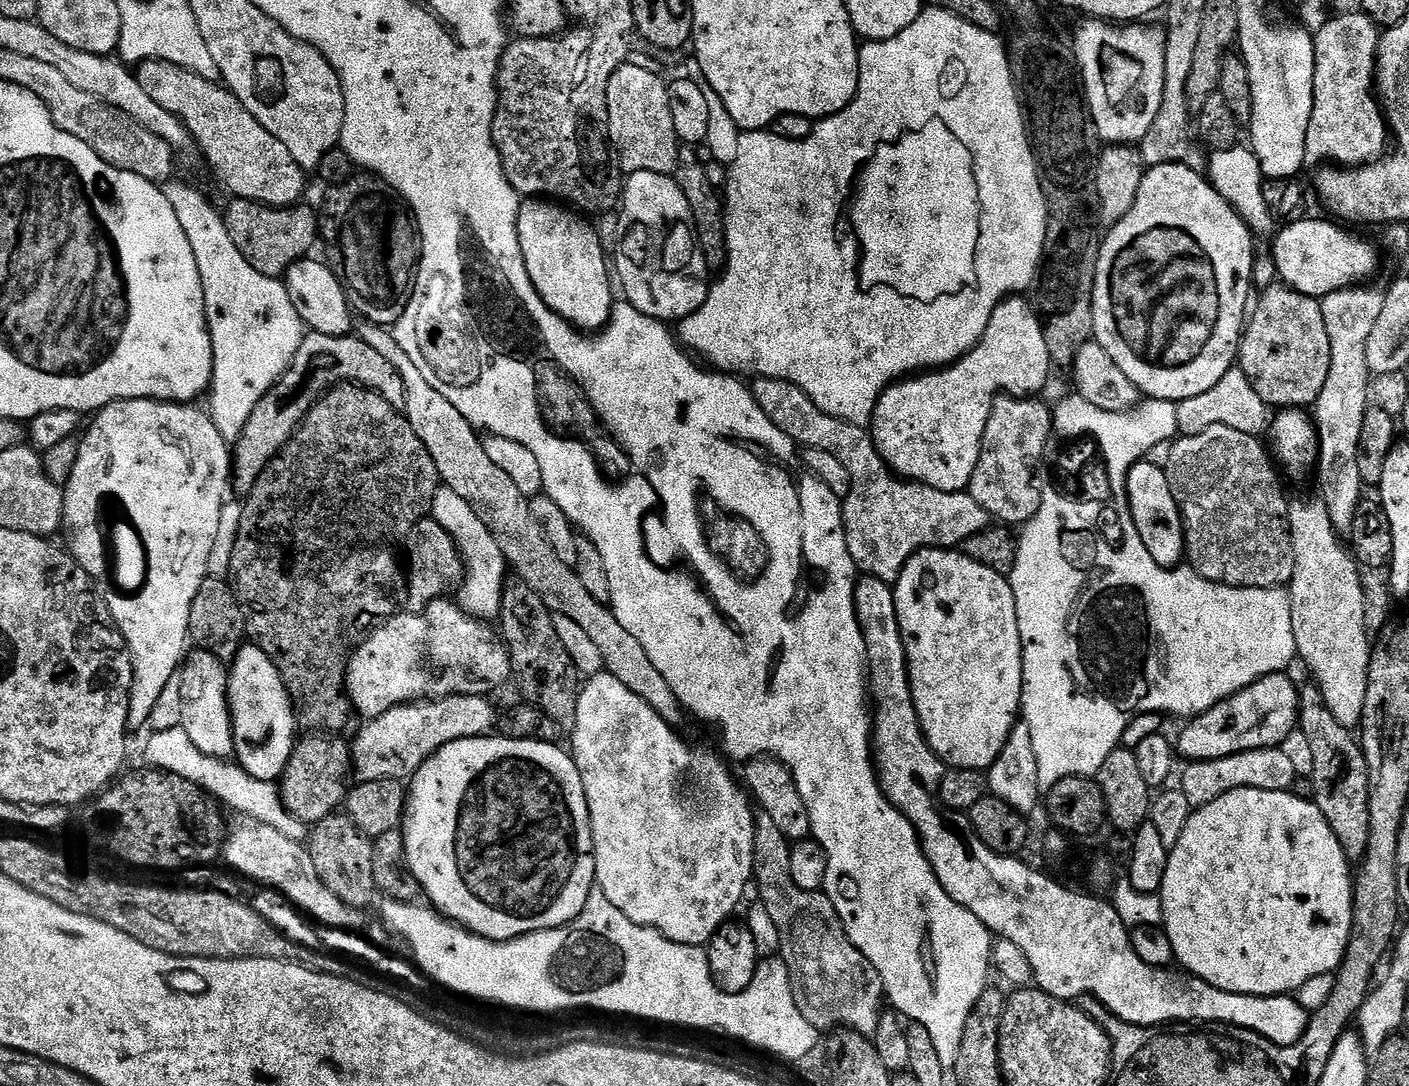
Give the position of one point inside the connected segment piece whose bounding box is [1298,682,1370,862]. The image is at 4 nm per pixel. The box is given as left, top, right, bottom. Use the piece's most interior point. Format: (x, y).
(1339, 780)

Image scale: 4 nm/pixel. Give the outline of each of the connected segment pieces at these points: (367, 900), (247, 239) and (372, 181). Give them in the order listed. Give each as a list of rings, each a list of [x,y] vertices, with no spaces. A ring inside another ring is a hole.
[[[333,814],[318,822],[310,832],[306,847],[314,862],[314,870],[318,878],[344,904],[352,908],[368,910],[372,903],[378,900],[376,883],[374,882],[374,850],[373,841],[365,836],[347,815]],[[312,836],[312,841],[311,840]]]
[[[229,199],[228,209],[223,209],[224,225],[230,230],[238,254],[258,270],[258,274],[283,277],[294,262],[305,259],[316,244],[316,212],[301,202],[290,208],[271,208],[253,200]]]
[[[354,174],[345,184],[327,191],[324,204],[337,220],[332,232],[340,247],[338,275],[348,293],[349,305],[370,324],[393,326],[403,321],[412,300],[421,253],[416,222],[403,196],[371,174]]]

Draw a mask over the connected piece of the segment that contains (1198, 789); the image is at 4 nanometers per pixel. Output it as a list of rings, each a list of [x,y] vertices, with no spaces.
[[[1279,746],[1275,748],[1255,748],[1249,752],[1230,754],[1226,758],[1213,760],[1194,760],[1187,765],[1188,769],[1180,776],[1179,791],[1186,794],[1186,802],[1192,809],[1201,808],[1214,798],[1222,798],[1230,790],[1253,788],[1254,790],[1270,790],[1286,792],[1295,785],[1298,777],[1294,765],[1282,754]]]

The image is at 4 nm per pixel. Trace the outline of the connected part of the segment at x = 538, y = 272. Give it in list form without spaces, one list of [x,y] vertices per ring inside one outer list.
[[[544,198],[525,199],[518,214],[518,242],[522,246],[522,258],[526,262],[530,282],[534,282],[536,293],[540,295],[542,302],[546,302],[550,311],[557,312],[573,328],[592,334],[603,329],[612,316],[614,280],[610,275],[610,260],[609,257],[608,260],[604,257],[604,244],[600,241],[599,234],[583,219],[587,220],[559,203]]]

